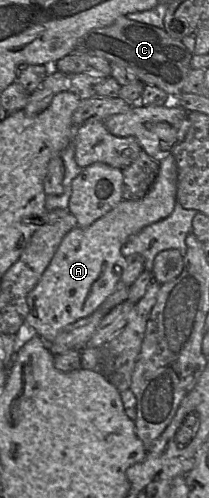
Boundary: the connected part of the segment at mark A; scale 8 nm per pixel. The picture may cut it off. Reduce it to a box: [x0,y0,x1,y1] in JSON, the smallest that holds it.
[25,153,177,343]

